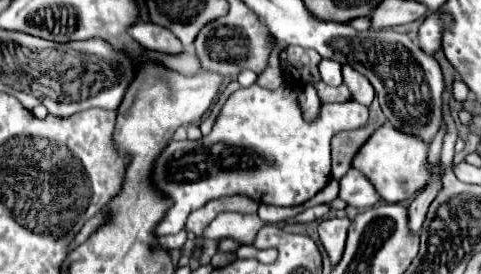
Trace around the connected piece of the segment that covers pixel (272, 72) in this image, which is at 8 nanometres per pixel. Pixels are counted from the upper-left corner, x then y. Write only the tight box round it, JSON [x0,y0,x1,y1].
[257,45,284,89]

